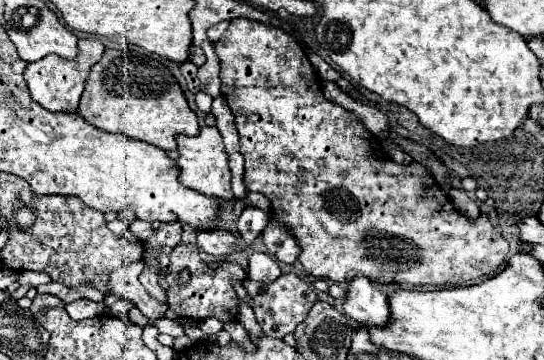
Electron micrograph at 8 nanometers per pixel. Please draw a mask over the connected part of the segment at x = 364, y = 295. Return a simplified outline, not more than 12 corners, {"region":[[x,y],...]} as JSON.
{"region":[[364,275],[344,311],[362,325],[390,321],[388,297]]}

